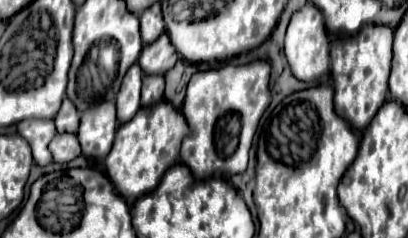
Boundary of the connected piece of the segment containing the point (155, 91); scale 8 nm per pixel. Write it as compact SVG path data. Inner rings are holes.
M145 76L143 78L143 92L141 92L141 104L153 106L163 100L165 90L165 78L163 76Z

